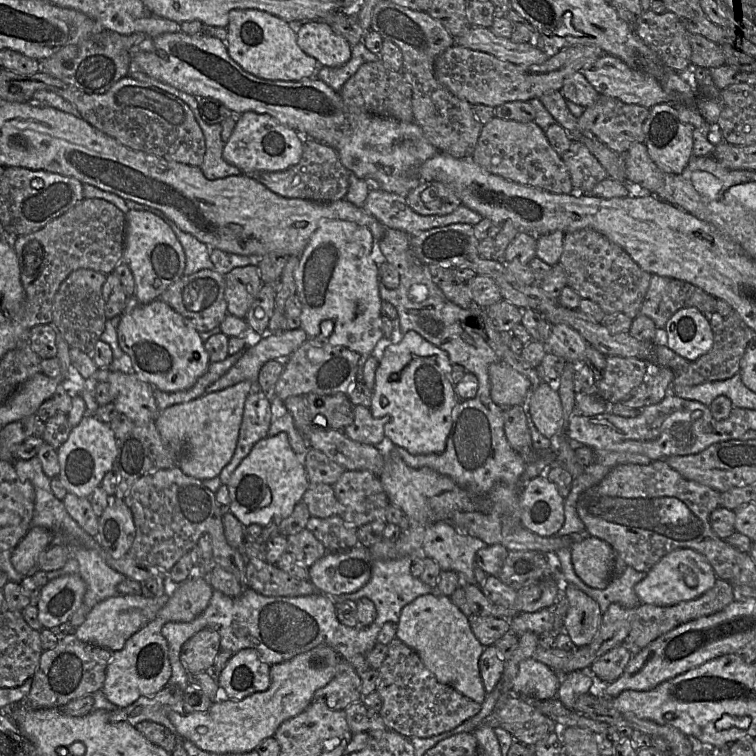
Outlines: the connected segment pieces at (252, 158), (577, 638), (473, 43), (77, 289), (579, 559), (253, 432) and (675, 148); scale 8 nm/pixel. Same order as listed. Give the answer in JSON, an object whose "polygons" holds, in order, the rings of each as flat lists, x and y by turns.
{"polygons":[[[247,111,240,114,231,137,225,142,223,158,228,163,240,169,243,175,251,174,256,171,282,171,296,165,300,161,303,146,304,137,296,130,282,124,269,114]],[[563,583,568,610,563,623,565,632,576,646,586,646,598,633,602,612,598,603,571,583]],[[470,27,455,38,455,44,520,66,540,65,549,58,543,49,530,42,515,43,510,38,497,36,490,28,484,27]],[[81,268,71,272,61,283,53,303,52,324,63,336,71,348,92,356,96,343,105,329,105,302,102,288,106,275,89,268]],[[586,535,569,549,577,576,591,588,606,588,614,575,613,548,598,537]],[[250,393,246,398,239,438,234,455,220,472,221,483,228,485,230,477,253,446,268,436,272,422,270,401,266,393]],[[670,103,653,106,643,124,644,144,650,159,665,173,681,174,693,157,693,132,691,124,680,120,678,109]]]}

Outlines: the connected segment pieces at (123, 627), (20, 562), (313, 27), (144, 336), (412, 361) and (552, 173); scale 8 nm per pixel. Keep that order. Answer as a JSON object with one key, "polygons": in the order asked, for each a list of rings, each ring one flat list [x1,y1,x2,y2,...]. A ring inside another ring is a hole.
{"polygons":[[[167,594,153,598,143,595,110,597,92,608,83,624,74,631,74,635,83,642,106,648,111,652,118,651,134,633,156,618,168,599]],[[31,527,23,539,12,550,11,562,14,568,25,576,33,576,39,570,38,559,50,546,52,532,43,527]],[[304,21,296,26,298,46,321,66,338,67,351,58,352,47,324,21]],[[161,299,126,307,117,326,118,343,130,357,136,375,165,392,187,390,207,371,210,359,199,334]],[[413,330,406,332,400,343,386,347,377,367,369,408,384,427,385,443,402,447,414,455,445,450,453,410,460,401,451,381,452,367,444,350]],[[495,116,482,126,471,159,488,172,523,185,557,194,571,194,573,191,575,192,575,188,573,188,571,177,563,158,553,149,544,130,535,122,503,120]]]}

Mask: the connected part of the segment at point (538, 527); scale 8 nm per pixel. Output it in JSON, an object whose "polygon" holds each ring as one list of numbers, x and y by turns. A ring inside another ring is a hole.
{"polygon":[[545,472,522,484,519,506,522,525,542,537,554,536,564,524,564,498]]}

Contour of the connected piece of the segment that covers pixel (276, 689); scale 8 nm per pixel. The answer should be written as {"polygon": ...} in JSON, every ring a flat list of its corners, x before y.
{"polygon":[[318,645,290,660,271,665,271,683,267,690,242,699,220,699,201,712,171,711,169,720,178,737,191,741,204,751,217,754,250,752,264,739,274,737,284,721,299,715,309,706,315,691,334,677,339,659,339,654,331,646]]}

